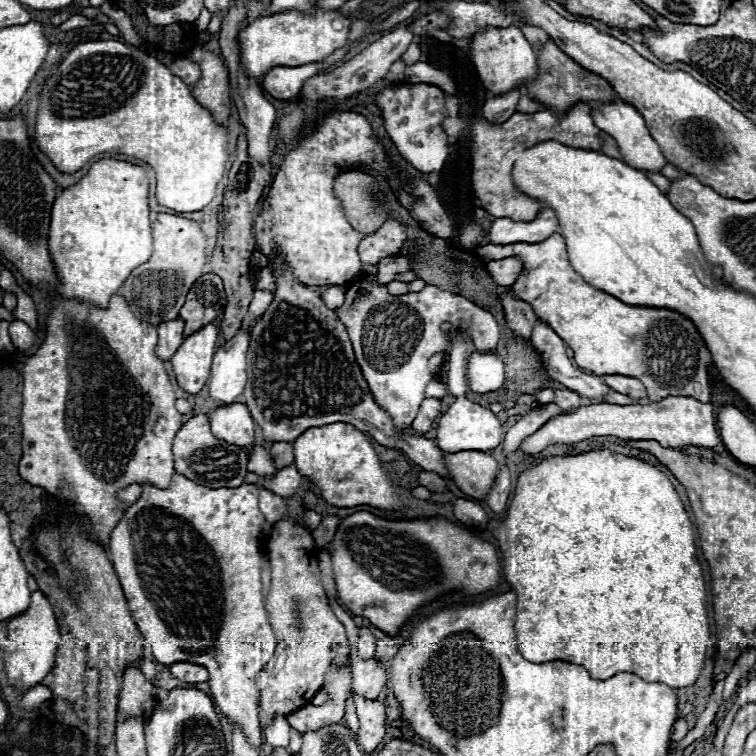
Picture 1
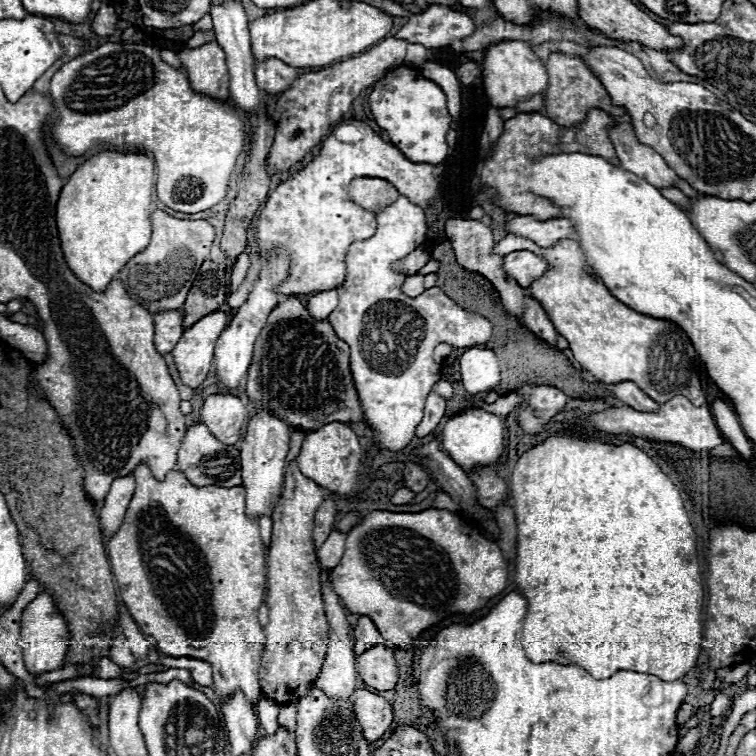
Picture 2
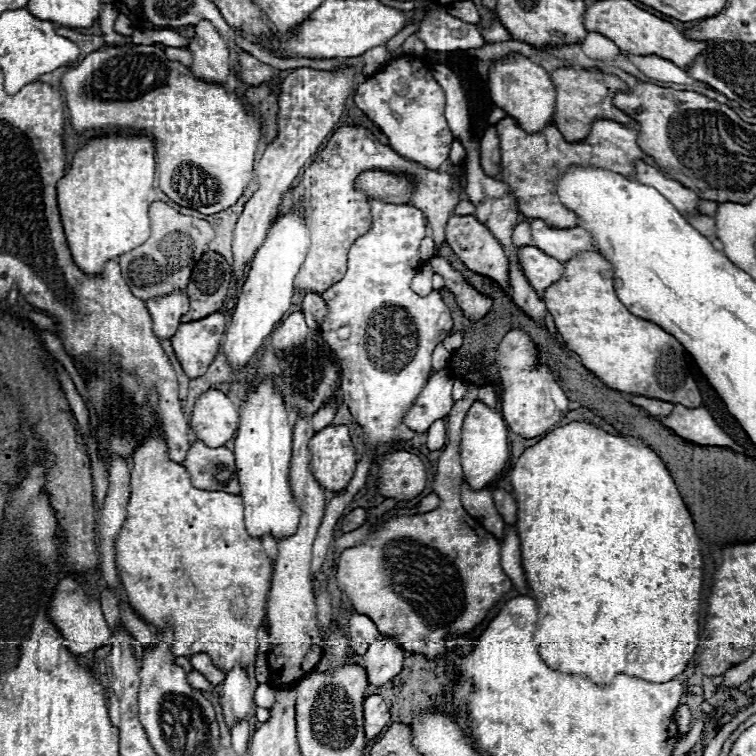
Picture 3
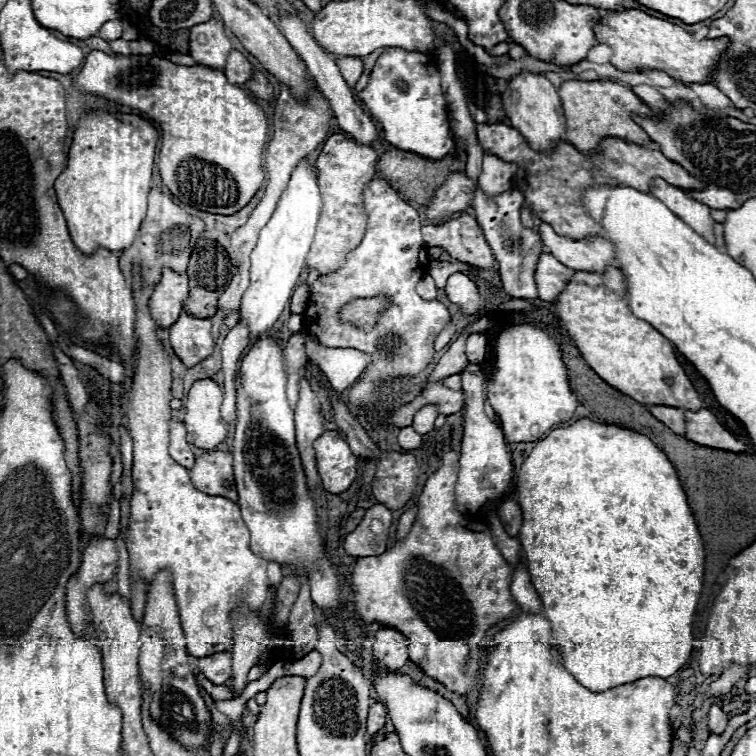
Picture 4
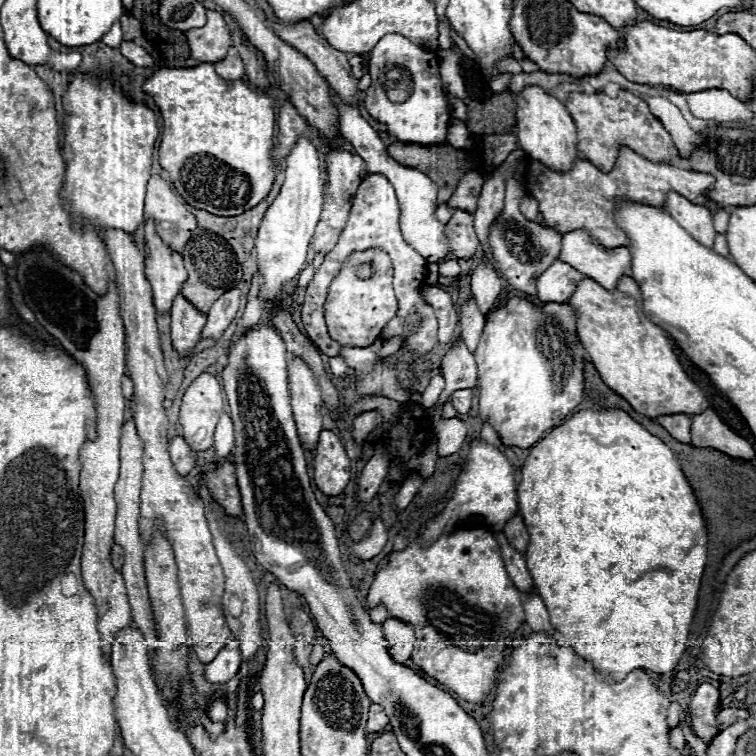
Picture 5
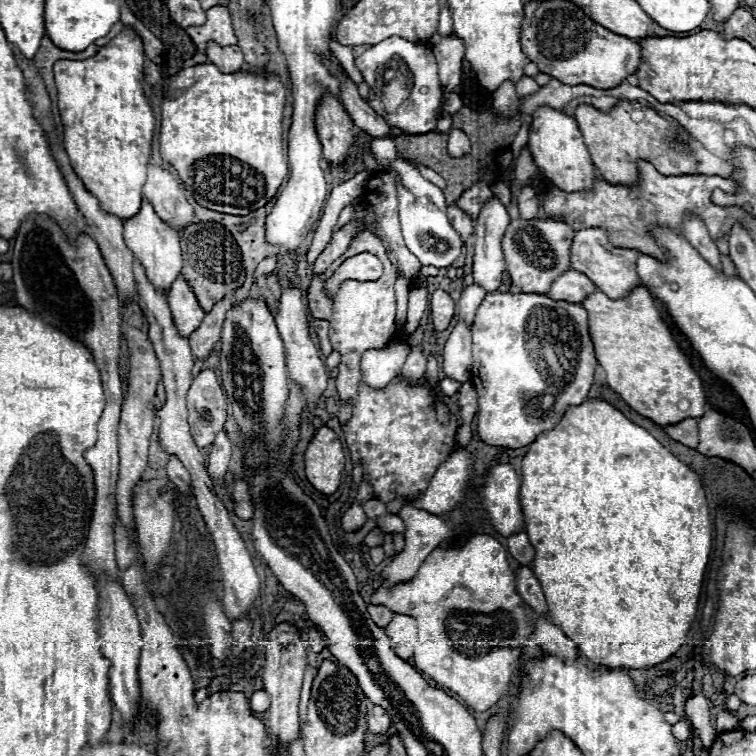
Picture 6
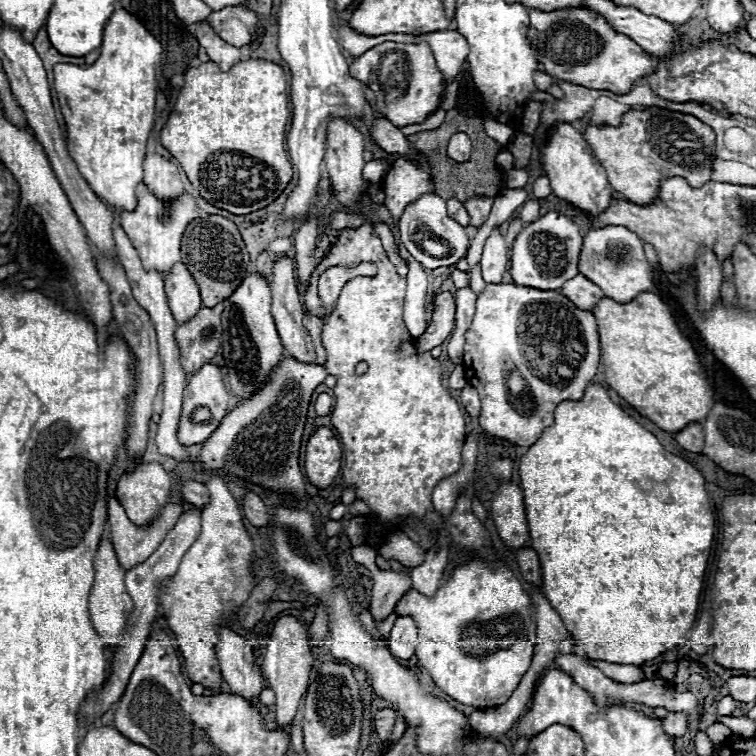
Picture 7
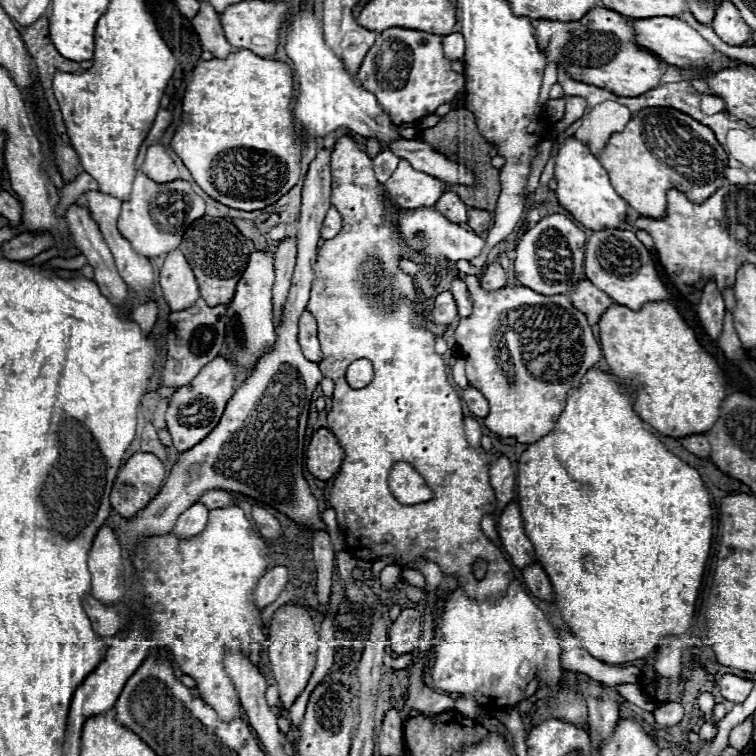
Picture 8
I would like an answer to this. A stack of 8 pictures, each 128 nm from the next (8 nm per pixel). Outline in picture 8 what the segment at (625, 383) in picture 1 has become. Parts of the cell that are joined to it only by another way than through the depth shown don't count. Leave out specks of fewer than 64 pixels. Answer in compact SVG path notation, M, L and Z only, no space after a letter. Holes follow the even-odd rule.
M704 434L684 436L684 438L680 438L680 444L682 444L688 452L692 452L692 454L696 454L696 456L700 456L700 458L708 458L708 456L710 456L710 444L706 442L706 436L704 436Z

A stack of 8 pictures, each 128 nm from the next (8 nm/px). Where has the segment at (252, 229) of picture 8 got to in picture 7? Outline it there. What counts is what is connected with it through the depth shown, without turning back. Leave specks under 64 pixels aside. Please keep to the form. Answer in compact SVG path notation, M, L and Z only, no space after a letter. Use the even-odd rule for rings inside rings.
M264 252L264 254L260 254L260 258L258 258L258 262L256 262L256 272L258 272L260 276L264 276L266 280L270 280L270 276L272 276L272 266L274 266L274 260Z

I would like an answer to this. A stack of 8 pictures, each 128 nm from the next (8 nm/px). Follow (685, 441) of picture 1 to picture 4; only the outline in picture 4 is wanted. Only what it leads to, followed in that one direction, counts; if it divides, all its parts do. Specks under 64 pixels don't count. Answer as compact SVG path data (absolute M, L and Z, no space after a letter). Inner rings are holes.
M706 408L698 412L692 410L686 412L686 438L696 444L704 444L720 450L730 450L730 452L746 450L746 446L740 440L736 440L726 428L722 428L718 418Z

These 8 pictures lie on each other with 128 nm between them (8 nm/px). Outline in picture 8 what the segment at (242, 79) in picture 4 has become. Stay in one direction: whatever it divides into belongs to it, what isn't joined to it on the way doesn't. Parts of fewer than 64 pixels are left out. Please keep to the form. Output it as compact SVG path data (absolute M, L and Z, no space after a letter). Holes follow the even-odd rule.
M200 2L200 12L196 18L192 18L192 26L202 42L202 48L212 52L214 58L224 58L234 50L224 38L224 32L220 26L220 14L214 12L210 4Z

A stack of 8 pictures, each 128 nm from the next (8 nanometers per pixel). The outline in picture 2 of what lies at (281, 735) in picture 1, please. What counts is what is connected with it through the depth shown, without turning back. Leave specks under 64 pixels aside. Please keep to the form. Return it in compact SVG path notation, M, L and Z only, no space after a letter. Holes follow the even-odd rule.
M260 698L258 706L256 706L256 712L258 712L258 720L260 720L262 730L268 736L272 736L272 732L276 732L280 728L280 724L278 724L280 706L272 704L272 700L268 700L268 698Z

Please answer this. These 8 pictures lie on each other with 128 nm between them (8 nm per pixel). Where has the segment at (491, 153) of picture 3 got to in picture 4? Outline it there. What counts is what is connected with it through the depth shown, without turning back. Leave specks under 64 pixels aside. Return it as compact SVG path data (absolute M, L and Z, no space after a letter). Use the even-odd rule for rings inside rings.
M484 154L482 162L482 174L478 176L478 184L484 190L484 194L494 196L512 186L512 176L516 172L516 164L512 162L502 162L498 156Z

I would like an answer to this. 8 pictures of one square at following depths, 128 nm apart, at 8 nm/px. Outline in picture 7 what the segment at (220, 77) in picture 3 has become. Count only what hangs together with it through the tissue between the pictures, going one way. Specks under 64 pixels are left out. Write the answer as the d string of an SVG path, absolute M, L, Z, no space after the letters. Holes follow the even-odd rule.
M226 6L218 12L212 12L206 20L212 30L232 46L246 46L254 40L258 30L258 18L254 12L246 10L244 6Z

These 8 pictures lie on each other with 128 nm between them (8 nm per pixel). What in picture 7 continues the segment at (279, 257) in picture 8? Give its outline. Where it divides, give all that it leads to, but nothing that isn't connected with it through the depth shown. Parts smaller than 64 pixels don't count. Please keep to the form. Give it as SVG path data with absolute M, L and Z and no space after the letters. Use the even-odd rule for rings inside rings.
M290 258L276 260L274 270L272 270L270 288L272 288L272 316L276 320L276 328L278 328L278 334L282 338L282 344L286 348L286 354L298 362L316 364L314 344L312 344L312 338L308 336L308 330L304 328L304 322L302 322L304 320L304 304L300 300L300 292L298 292L296 278L294 278L294 262Z

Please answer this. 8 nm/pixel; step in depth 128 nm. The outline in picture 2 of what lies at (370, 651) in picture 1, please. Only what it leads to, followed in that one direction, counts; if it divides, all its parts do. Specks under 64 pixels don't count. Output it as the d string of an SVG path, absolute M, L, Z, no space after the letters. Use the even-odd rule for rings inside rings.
M362 616L358 620L358 624L354 626L354 652L356 654L364 654L366 650L374 648L374 646L382 646L384 640L378 634L374 622L368 616Z

